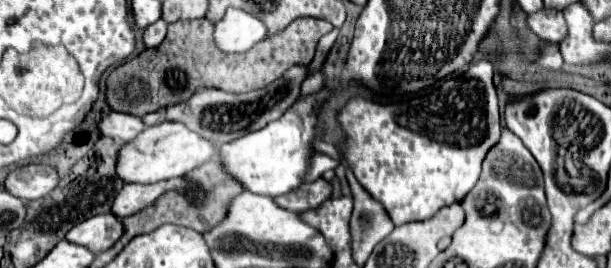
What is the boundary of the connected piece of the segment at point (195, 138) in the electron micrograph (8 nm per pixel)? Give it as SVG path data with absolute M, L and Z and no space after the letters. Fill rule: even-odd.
M158 123L152 127L146 127L136 141L126 143L120 147L116 173L124 183L158 183L164 179L184 177L194 167L204 165L206 161L214 159L218 155L218 149L214 143L206 141L198 133L192 133L182 123Z

